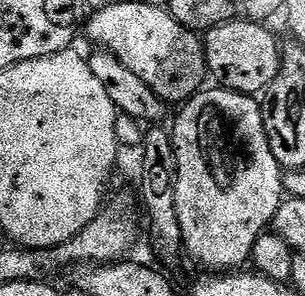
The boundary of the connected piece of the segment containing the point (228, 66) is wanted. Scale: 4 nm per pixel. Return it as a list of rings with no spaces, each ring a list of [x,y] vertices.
[[[233,19],[207,30],[202,40],[211,80],[239,93],[263,94],[279,70],[282,50],[281,42],[276,42],[268,27],[251,19]]]

